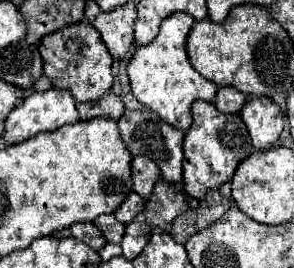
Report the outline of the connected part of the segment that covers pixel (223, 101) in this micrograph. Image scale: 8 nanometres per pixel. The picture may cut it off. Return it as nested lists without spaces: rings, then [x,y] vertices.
[[[229,85],[219,87],[219,91],[213,99],[215,107],[223,113],[239,113],[239,109],[243,107],[245,101],[247,101],[247,95],[241,93],[239,89],[235,89],[235,87],[229,87]]]

